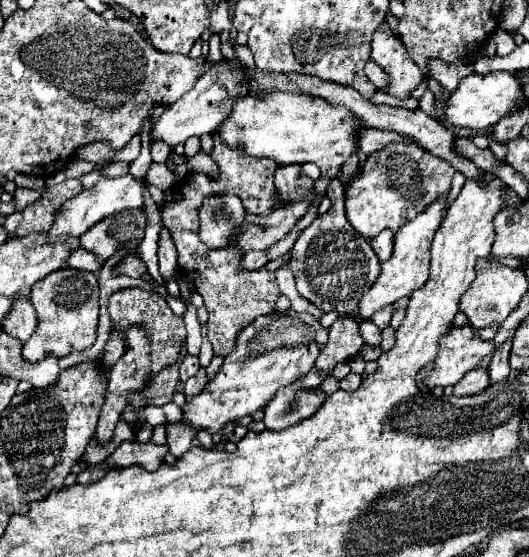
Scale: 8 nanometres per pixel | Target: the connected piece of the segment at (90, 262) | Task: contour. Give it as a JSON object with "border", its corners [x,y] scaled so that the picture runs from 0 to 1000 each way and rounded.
{"border":[[[149,445],[149,449],[142,449],[142,452],[134,452],[134,460],[130,460],[130,470],[127,470],[134,481],[149,481],[149,485],[168,485],[168,488],[187,488],[191,485],[191,467],[180,460],[180,456],[172,456],[172,452],[164,452],[164,449],[157,449],[157,445]]]}

